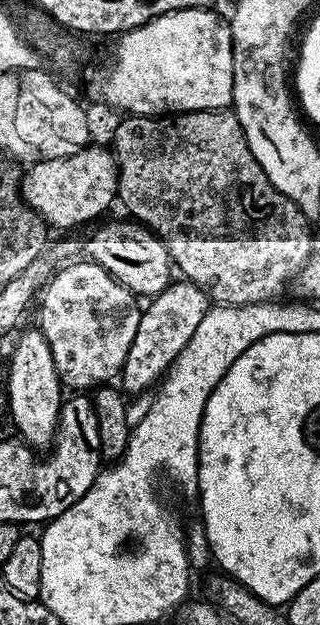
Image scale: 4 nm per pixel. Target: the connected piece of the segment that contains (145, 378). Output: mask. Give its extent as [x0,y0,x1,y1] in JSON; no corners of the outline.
[119,281,211,396]

